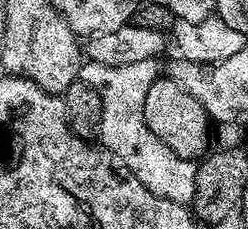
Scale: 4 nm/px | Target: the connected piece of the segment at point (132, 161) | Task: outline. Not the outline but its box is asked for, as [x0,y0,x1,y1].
[79,59,197,205]

